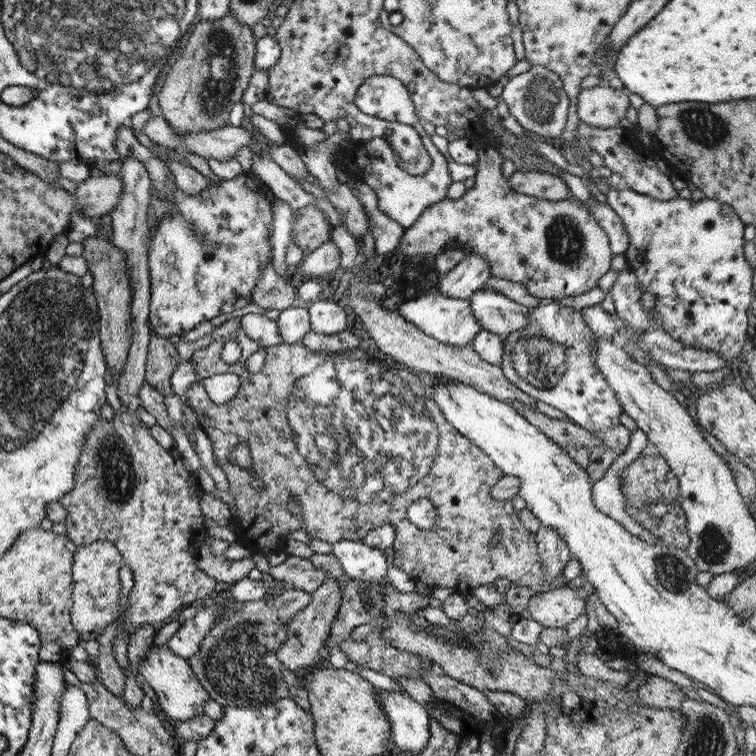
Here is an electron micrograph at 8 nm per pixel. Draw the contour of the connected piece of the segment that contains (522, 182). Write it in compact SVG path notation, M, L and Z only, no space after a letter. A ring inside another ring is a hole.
M514 171L506 179L508 186L517 194L525 194L546 201L560 201L569 198L568 186L557 175L538 171Z

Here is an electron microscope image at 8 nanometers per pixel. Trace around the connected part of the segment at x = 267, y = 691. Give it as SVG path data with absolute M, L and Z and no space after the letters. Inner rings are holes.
M287 587L280 595L258 601L229 602L226 609L214 618L213 626L199 643L198 653L186 658L195 678L207 691L209 698L222 707L259 709L274 704L280 698L293 698L302 693L300 677L295 676L276 657L276 650L286 639L286 625L296 612L305 608L310 593Z

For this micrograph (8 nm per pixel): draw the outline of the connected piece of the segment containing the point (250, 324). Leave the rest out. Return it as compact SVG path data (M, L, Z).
M243 314L239 318L239 329L259 346L270 347L283 344L277 333L277 323L269 320L264 314Z

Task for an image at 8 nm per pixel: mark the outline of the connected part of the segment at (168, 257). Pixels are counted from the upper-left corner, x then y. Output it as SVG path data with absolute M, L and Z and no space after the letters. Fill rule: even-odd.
M124 123L118 128L114 147L120 160L127 155L138 158L149 173L152 188L158 191L158 198L166 198L176 208L176 211L158 222L148 240L148 327L151 332L158 337L170 336L174 339L198 327L201 322L209 321L219 314L229 314L252 303L251 291L259 279L259 271L272 260L269 236L273 230L273 197L265 186L253 180L248 172L242 172L231 180L208 180L203 191L187 195L177 188L173 174L165 163L151 149L137 142L128 124Z

